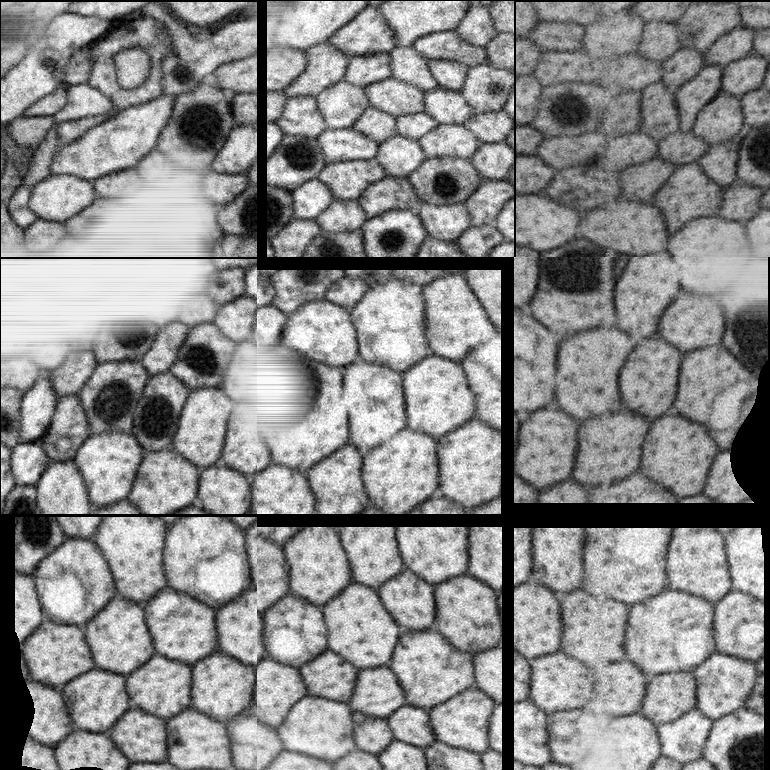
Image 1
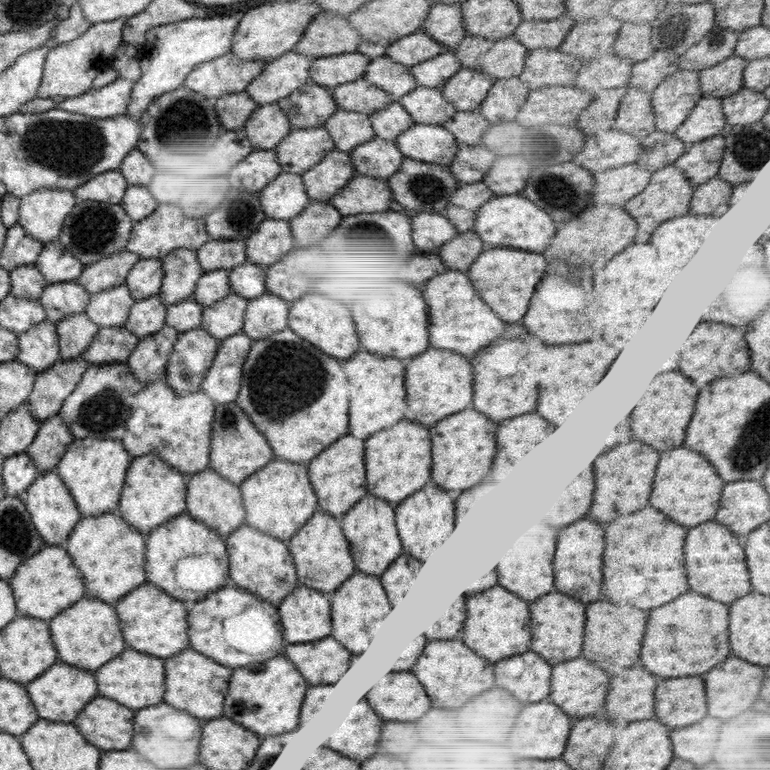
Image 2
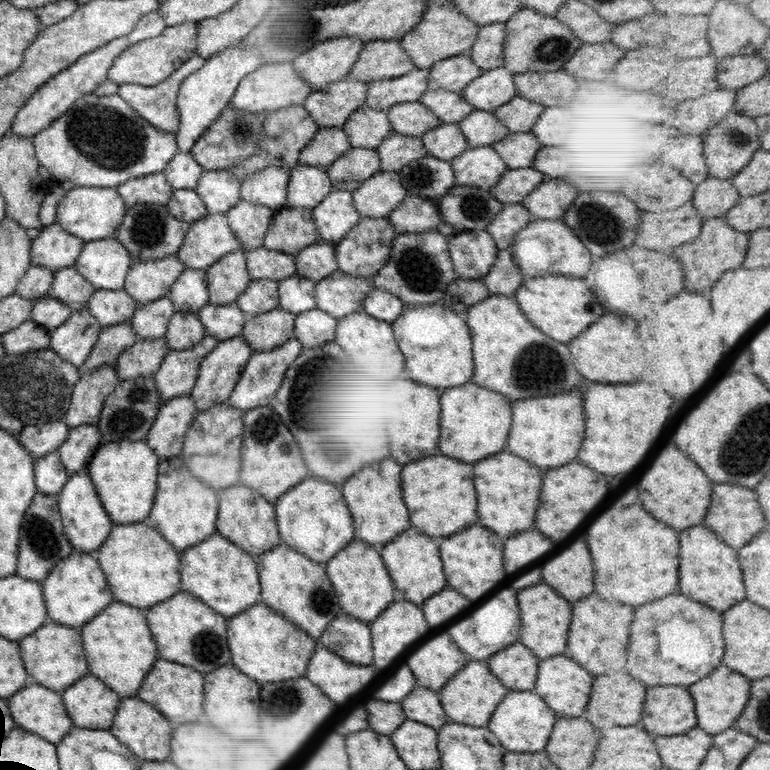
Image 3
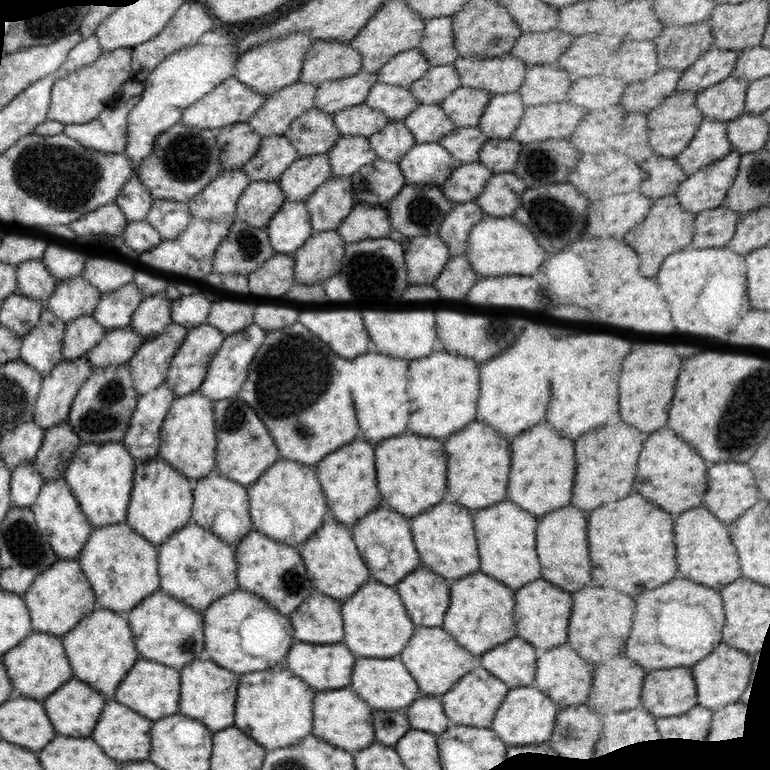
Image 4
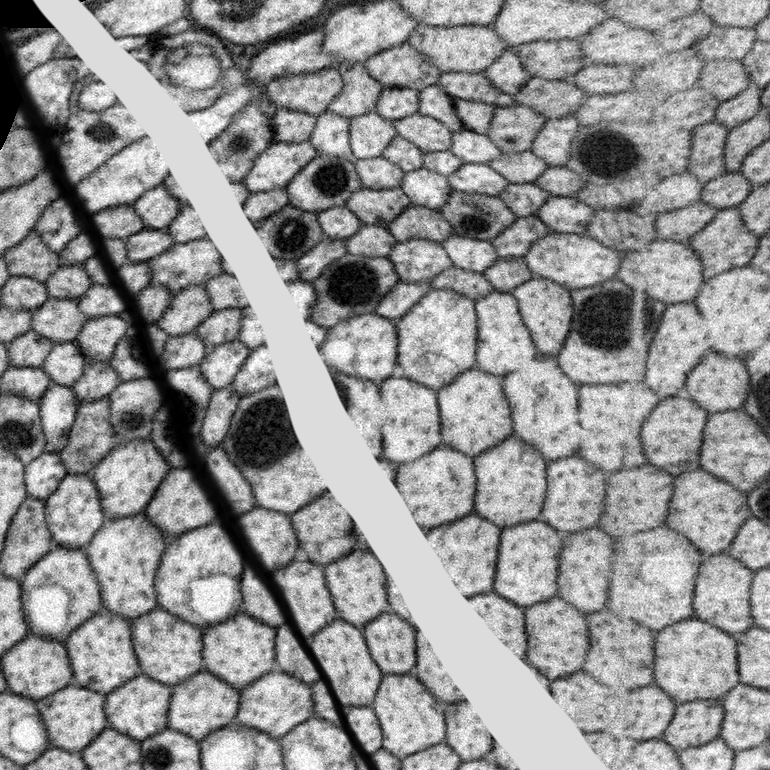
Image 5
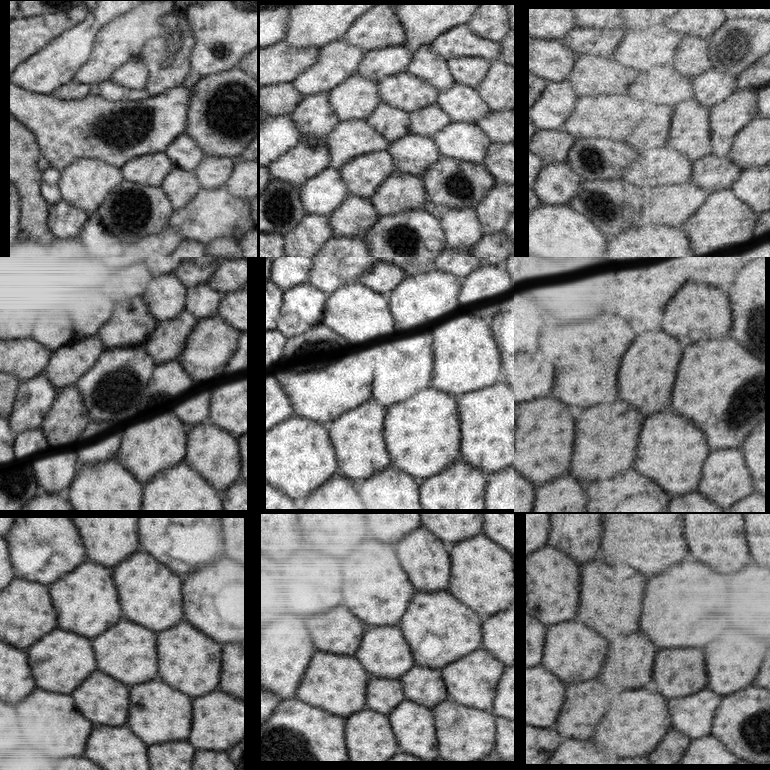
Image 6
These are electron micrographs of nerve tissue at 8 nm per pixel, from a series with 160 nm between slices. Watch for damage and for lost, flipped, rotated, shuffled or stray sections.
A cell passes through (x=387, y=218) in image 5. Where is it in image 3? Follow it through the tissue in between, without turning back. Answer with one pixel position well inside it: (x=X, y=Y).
(x=383, y=192)

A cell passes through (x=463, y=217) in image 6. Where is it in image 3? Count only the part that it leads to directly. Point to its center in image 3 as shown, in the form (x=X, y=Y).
(x=472, y=253)

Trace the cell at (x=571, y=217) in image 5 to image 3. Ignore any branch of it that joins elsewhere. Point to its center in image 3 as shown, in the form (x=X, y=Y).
(x=549, y=201)

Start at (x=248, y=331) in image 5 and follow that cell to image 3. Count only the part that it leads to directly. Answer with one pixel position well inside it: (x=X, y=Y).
(x=296, y=295)

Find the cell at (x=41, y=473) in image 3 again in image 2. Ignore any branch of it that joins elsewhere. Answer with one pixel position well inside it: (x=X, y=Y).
(x=19, y=471)

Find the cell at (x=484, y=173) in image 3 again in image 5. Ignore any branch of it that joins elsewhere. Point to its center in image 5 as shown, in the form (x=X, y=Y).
(x=473, y=178)

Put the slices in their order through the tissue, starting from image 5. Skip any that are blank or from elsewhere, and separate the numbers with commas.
5, 1, 6, 2, 4, 3

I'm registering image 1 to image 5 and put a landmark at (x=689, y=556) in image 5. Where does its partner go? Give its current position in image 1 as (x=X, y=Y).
(x=666, y=496)

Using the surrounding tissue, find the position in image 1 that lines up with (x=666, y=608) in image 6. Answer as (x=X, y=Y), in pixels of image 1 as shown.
(x=650, y=640)

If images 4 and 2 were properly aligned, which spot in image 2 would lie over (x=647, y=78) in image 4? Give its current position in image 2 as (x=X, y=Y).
(x=642, y=64)

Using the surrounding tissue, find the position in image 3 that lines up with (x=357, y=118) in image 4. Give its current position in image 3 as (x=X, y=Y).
(x=416, y=111)

